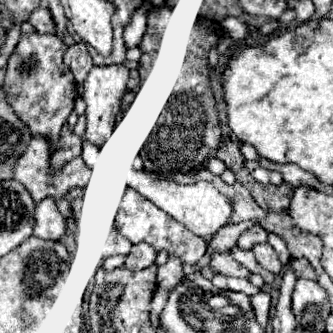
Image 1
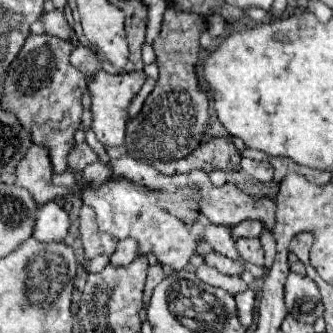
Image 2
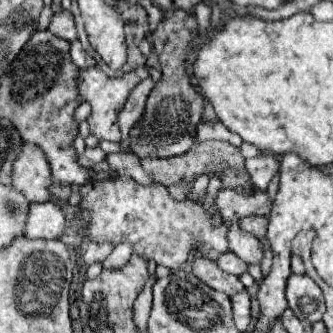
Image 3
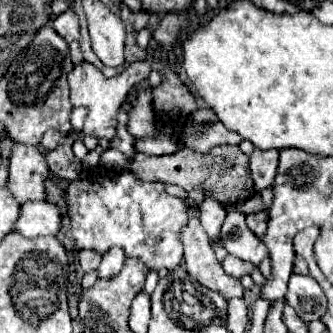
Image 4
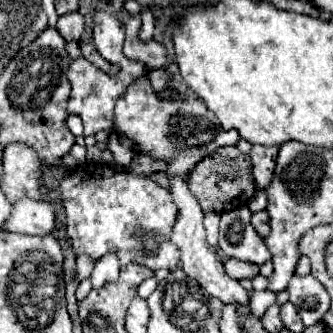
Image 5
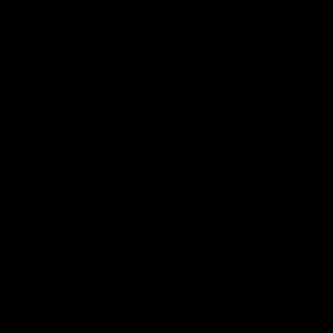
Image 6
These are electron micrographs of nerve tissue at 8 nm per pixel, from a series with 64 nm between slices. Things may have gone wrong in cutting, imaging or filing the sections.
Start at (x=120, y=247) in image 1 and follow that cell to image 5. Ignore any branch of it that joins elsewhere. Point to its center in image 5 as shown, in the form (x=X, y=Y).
(x=84, y=264)

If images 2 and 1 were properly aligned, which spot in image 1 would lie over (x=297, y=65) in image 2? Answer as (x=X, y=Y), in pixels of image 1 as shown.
(x=309, y=70)

